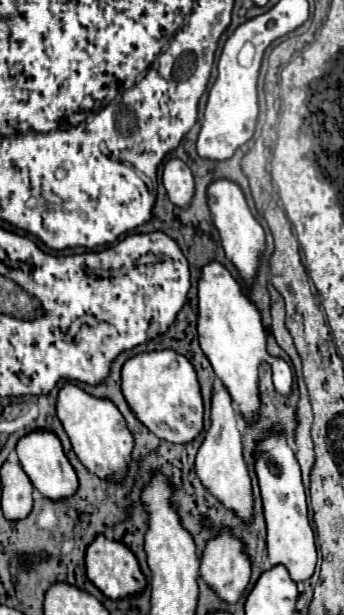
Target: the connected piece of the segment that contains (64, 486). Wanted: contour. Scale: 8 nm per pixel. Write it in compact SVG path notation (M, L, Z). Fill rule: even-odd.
M33 431L25 437L21 437L19 443L17 443L17 455L19 455L23 471L29 475L31 483L39 489L39 493L43 497L47 497L51 501L59 501L59 499L67 499L67 497L75 495L75 491L79 487L79 479L77 479L73 465L67 459L67 455L63 453L61 441L57 439L55 433Z

